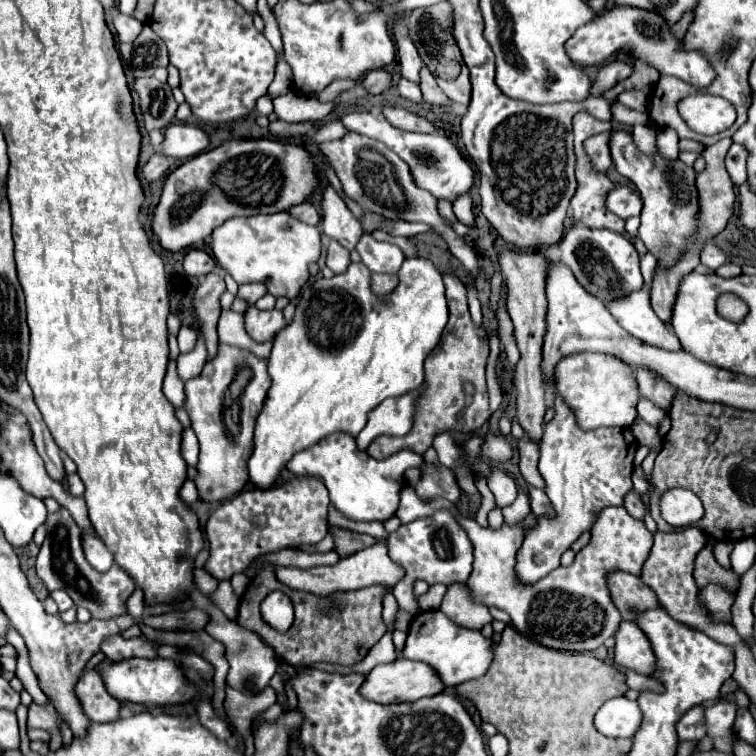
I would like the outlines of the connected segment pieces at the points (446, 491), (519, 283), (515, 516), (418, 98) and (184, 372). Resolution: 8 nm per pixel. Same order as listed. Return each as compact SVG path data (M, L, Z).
M424 461L420 465L420 471L422 471L422 477L414 489L422 499L432 499L438 495L452 503L460 503L462 489L460 489L456 473L452 469Z
M502 249L498 263L508 281L508 313L514 323L514 337L520 351L520 361L514 371L514 387L516 387L516 419L530 435L530 439L540 441L542 437L542 419L546 413L544 403L544 377L542 377L542 339L546 331L546 265L548 259L536 251L520 251L520 249Z
M520 493L512 505L508 505L508 507L502 509L502 513L504 513L504 521L506 521L508 525L518 525L518 527L520 527L520 521L526 519L528 513L530 513L528 495L526 495L526 493Z
M402 77L400 83L398 83L398 91L400 91L402 97L406 97L406 99L410 99L410 101L414 101L414 103L422 103L422 93L420 93L418 83Z
M199 335L196 347L190 353L180 354L177 359L177 372L179 377L184 382L196 377L202 371L207 357L206 347L201 341L201 335Z

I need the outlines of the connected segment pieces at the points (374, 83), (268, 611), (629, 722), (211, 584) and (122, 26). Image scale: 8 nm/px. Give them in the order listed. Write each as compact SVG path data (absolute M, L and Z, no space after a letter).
M376 69L376 71L368 71L362 77L362 87L370 93L370 95L378 95L382 91L386 91L392 85L390 75L384 69Z
M274 591L262 601L262 619L274 629L286 631L292 625L292 617L292 601L284 593Z
M614 697L594 715L594 727L606 737L632 737L640 725L642 713L636 701Z
M196 569L194 571L194 579L196 579L196 587L206 595L206 597L210 597L216 589L218 589L218 579L216 577L212 577L206 569Z
M116 13L114 19L112 19L112 23L116 27L116 35L118 35L120 41L132 41L132 39L136 39L140 35L142 27L144 27L140 21L136 21L134 17L124 15L124 13Z

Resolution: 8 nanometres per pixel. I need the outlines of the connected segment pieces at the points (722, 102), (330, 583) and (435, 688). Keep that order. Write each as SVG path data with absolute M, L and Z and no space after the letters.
M694 93L678 103L680 117L690 129L702 135L716 135L736 121L736 109L724 97L712 93Z
M380 539L378 543L366 547L358 553L348 555L348 557L340 559L336 565L330 565L330 567L312 567L312 569L276 567L276 577L288 587L308 591L308 593L314 593L314 595L328 595L330 591L350 591L350 589L362 589L362 587L380 585L380 583L394 587L404 577L404 569L388 557L386 539Z
M396 659L392 663L376 665L370 673L366 673L364 683L360 685L360 695L364 695L368 701L376 703L402 703L402 701L416 701L420 697L436 695L444 689L438 675L420 661L408 661L408 659Z

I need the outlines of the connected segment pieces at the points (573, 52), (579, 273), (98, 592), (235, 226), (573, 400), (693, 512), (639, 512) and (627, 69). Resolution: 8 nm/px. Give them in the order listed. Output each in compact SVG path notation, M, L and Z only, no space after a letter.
M614 7L602 15L598 15L592 23L582 25L568 41L566 41L566 53L578 67L588 65L602 65L608 57L612 57L616 51L632 51L634 55L646 57L646 61L656 67L660 73L676 75L682 81L692 86L707 88L714 81L714 69L710 63L696 51L686 53L682 49L682 43L676 41L670 33L670 27L660 15L654 15L644 9L632 9L632 7Z
M574 225L564 231L564 237L558 243L560 261L570 267L576 281L590 293L596 295L600 301L618 299L620 295L630 295L644 287L644 279L640 273L640 259L634 245L620 233L608 229L588 229Z
M60 509L54 515L48 515L46 529L48 529L48 535L40 547L38 561L36 561L36 573L46 585L46 589L50 593L56 589L64 589L72 597L76 607L84 607L92 613L92 619L108 621L122 615L126 611L126 599L134 591L132 579L118 565L112 565L108 573L98 573L86 563L82 545L80 545L82 529L76 525L76 521L70 517L66 509Z
M284 211L258 217L236 217L212 231L210 249L216 263L226 269L236 283L266 281L268 293L274 297L294 299L310 277L308 265L320 257L320 231L300 223Z
M574 353L562 357L554 373L554 393L574 411L578 427L593 430L597 427L630 427L636 419L638 387L632 367L604 353Z
M672 489L660 499L662 517L674 527L686 527L704 515L700 499L686 489Z
M634 489L626 495L626 511L630 511L630 515L636 519L644 519L648 515L648 505L642 501L642 497Z
M620 59L610 61L608 65L604 65L604 67L598 71L598 77L596 77L594 85L592 85L590 95L602 95L602 91L606 91L606 89L610 89L612 85L616 85L618 81L630 77L632 71L634 71L632 65L626 63L626 61L620 61Z

